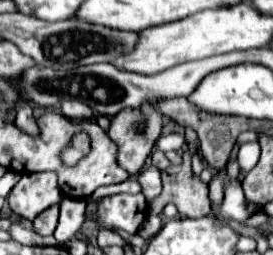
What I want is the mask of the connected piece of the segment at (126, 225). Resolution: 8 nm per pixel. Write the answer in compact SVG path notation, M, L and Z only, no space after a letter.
M143 193L111 195L99 201L97 215L99 225L111 225L127 233L136 234L147 217L147 201Z

